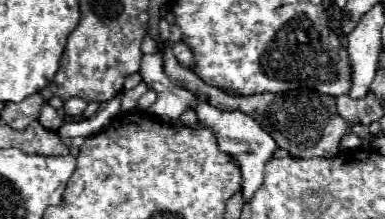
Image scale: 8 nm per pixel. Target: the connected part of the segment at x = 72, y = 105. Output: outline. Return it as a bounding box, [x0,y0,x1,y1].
[63,97,87,117]

